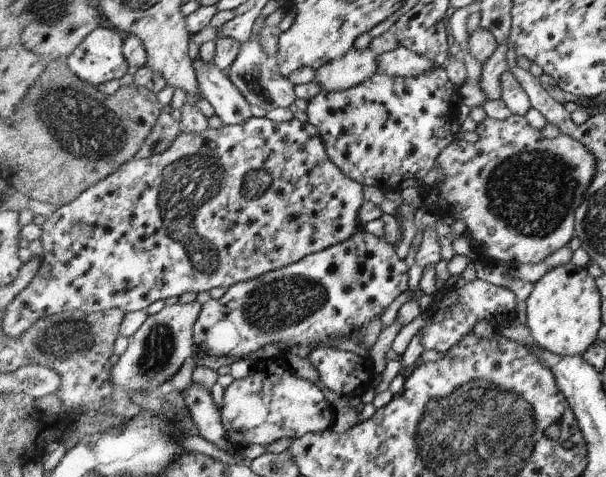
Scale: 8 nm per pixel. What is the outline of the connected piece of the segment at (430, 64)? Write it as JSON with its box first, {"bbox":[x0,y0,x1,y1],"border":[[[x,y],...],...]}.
{"bbox":[376,45,435,77],"border":[[[400,45],[392,51],[378,55],[376,63],[376,71],[390,77],[414,77],[428,73],[435,67],[434,61]]]}

